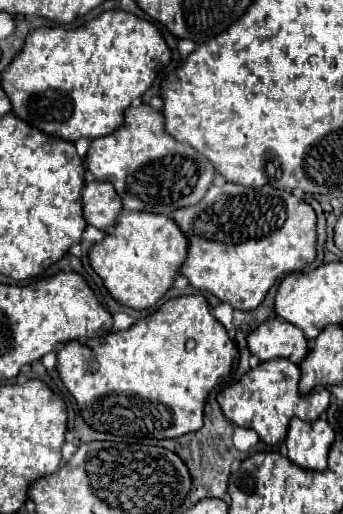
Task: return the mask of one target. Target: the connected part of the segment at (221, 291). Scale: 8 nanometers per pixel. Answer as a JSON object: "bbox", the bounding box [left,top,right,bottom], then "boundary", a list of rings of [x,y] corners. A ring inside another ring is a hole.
{"bbox":[173,183,315,311],"boundary":[[[225,183],[221,187],[211,185],[197,205],[177,209],[177,213],[173,213],[173,221],[177,221],[177,227],[189,241],[187,259],[183,261],[179,273],[187,277],[195,289],[209,291],[217,299],[229,303],[233,309],[251,311],[265,299],[267,291],[281,277],[307,269],[315,261],[315,219],[313,207],[307,201],[293,197],[285,189],[275,189],[271,185],[251,189],[235,183]]]}

